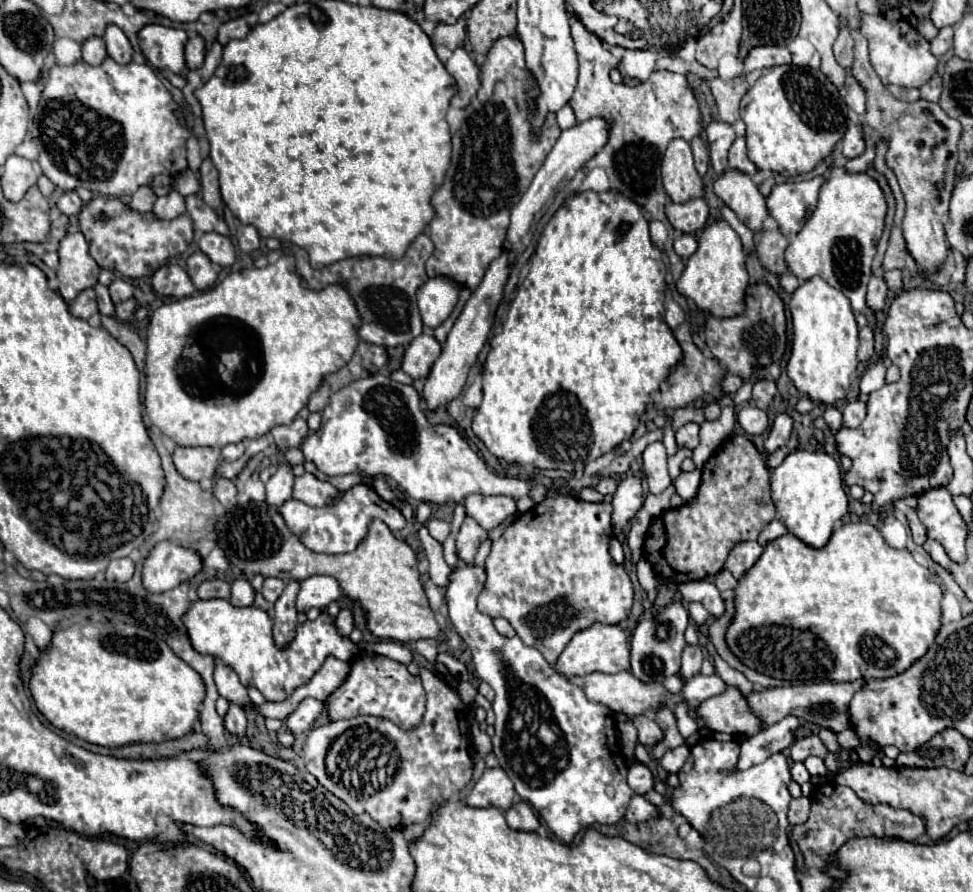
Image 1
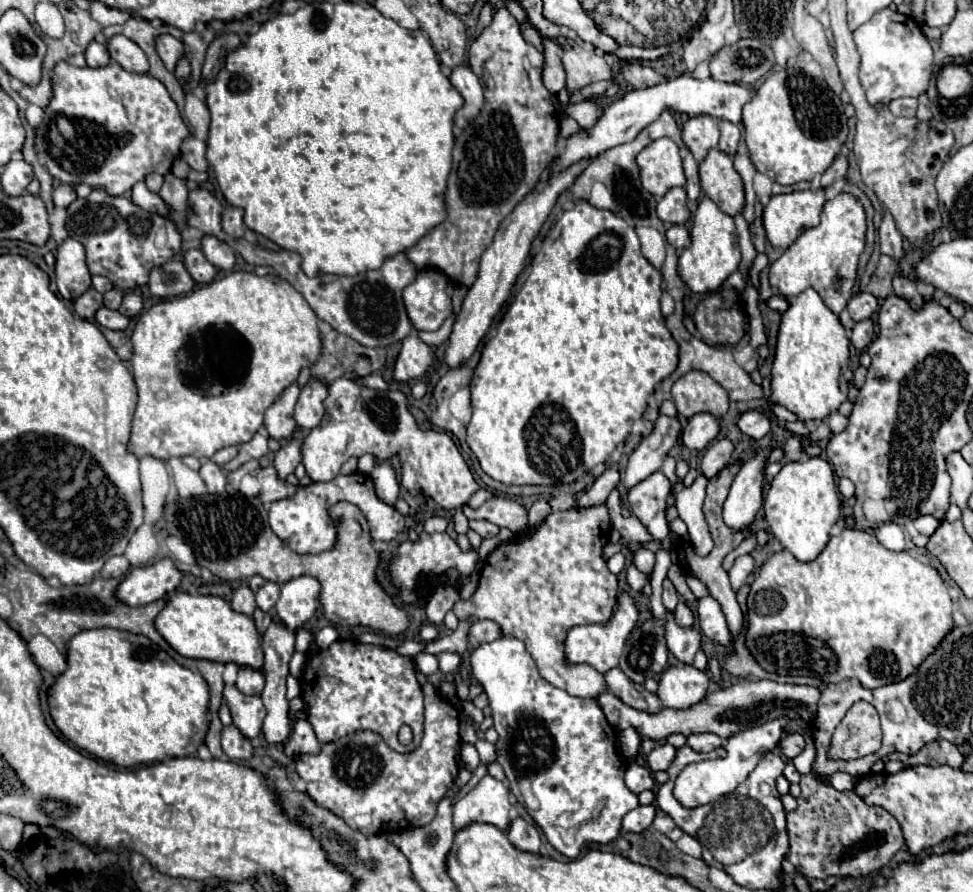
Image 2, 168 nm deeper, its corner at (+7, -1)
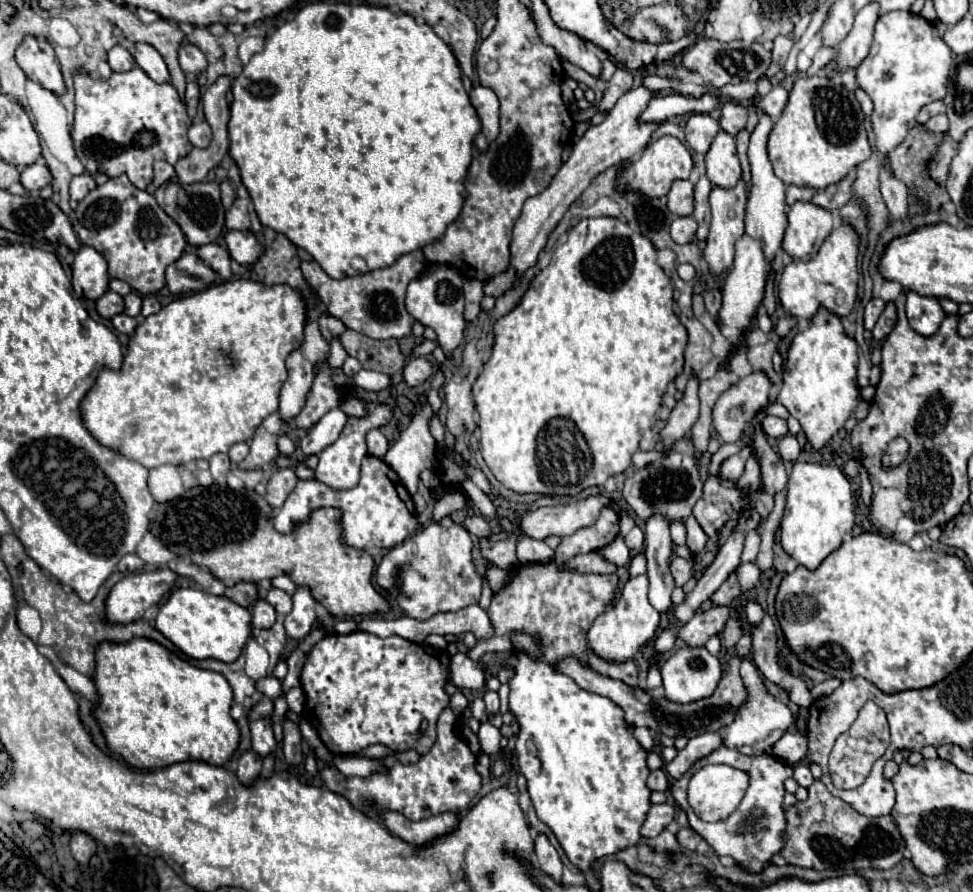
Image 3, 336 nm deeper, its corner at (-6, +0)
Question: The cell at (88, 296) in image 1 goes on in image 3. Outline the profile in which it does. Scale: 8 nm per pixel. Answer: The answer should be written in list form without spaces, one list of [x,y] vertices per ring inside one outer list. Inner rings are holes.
[[[107,291],[103,293],[99,299],[97,299],[97,313],[101,317],[113,317],[117,313],[121,313],[125,307],[123,307],[123,297],[113,293],[113,291]]]

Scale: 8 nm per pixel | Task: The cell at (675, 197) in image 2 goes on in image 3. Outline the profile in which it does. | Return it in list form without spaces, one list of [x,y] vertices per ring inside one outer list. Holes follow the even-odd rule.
[[[675,181],[669,195],[667,195],[667,207],[671,213],[679,217],[693,215],[693,185],[691,181]]]

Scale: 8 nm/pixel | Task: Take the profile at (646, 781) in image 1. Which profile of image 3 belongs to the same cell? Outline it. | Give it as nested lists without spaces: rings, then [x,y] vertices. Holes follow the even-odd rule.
[[[657,769],[657,771],[651,771],[649,773],[649,779],[647,779],[647,787],[651,791],[665,791],[669,787],[669,779],[667,779],[667,773],[663,769]]]

